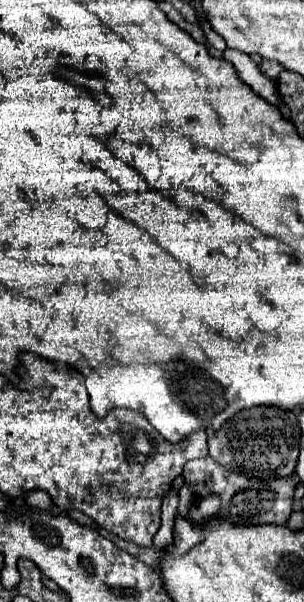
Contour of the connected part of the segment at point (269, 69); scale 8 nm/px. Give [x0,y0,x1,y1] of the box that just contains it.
[259,60,283,80]

